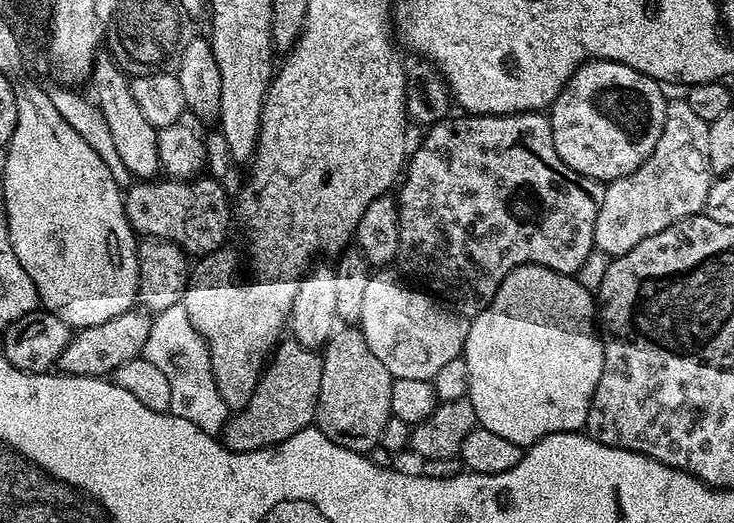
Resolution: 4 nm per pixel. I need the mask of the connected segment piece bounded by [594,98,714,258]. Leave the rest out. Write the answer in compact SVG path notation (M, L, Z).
M687 99L668 100L662 138L658 138L654 154L638 170L605 187L602 206L594 222L595 251L604 252L609 258L621 256L634 250L638 242L646 242L650 234L658 234L658 230L666 230L666 226L687 216L703 213L706 194L714 179L708 125L709 121L698 118L690 110Z

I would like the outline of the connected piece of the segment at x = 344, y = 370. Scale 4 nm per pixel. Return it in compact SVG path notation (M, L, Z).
M344 326L336 330L323 346L322 355L322 390L318 390L315 427L320 428L322 434L330 438L330 442L346 450L354 450L361 454L371 453L371 448L375 449L380 443L382 430L386 430L386 422L393 419L390 390L394 378L390 370L386 370L386 366L382 366L382 362L374 355L374 350L370 350L366 338L356 326Z

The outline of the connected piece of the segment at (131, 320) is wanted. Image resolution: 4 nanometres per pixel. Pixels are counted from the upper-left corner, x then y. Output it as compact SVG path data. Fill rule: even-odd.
M133 310L118 314L118 318L110 318L110 322L98 322L98 326L79 329L66 350L62 350L59 371L66 376L111 377L122 362L130 362L143 353L146 338L150 338L151 326L152 316L149 313Z

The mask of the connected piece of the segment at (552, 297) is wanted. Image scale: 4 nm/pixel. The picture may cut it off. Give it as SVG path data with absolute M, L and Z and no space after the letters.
M523 264L510 274L506 274L506 278L502 282L502 286L498 286L498 294L494 294L490 306L486 306L486 310L471 317L466 334L466 346L463 354L469 371L466 399L474 406L477 425L492 431L493 434L499 434L501 438L506 438L506 442L514 442L521 446L538 442L542 438L546 438L546 434L581 431L588 417L590 402L594 398L594 390L598 390L598 378L602 378L602 366L604 365L604 341L598 335L597 316L598 308L594 303L593 293L585 290L575 275L567 276L537 264Z

